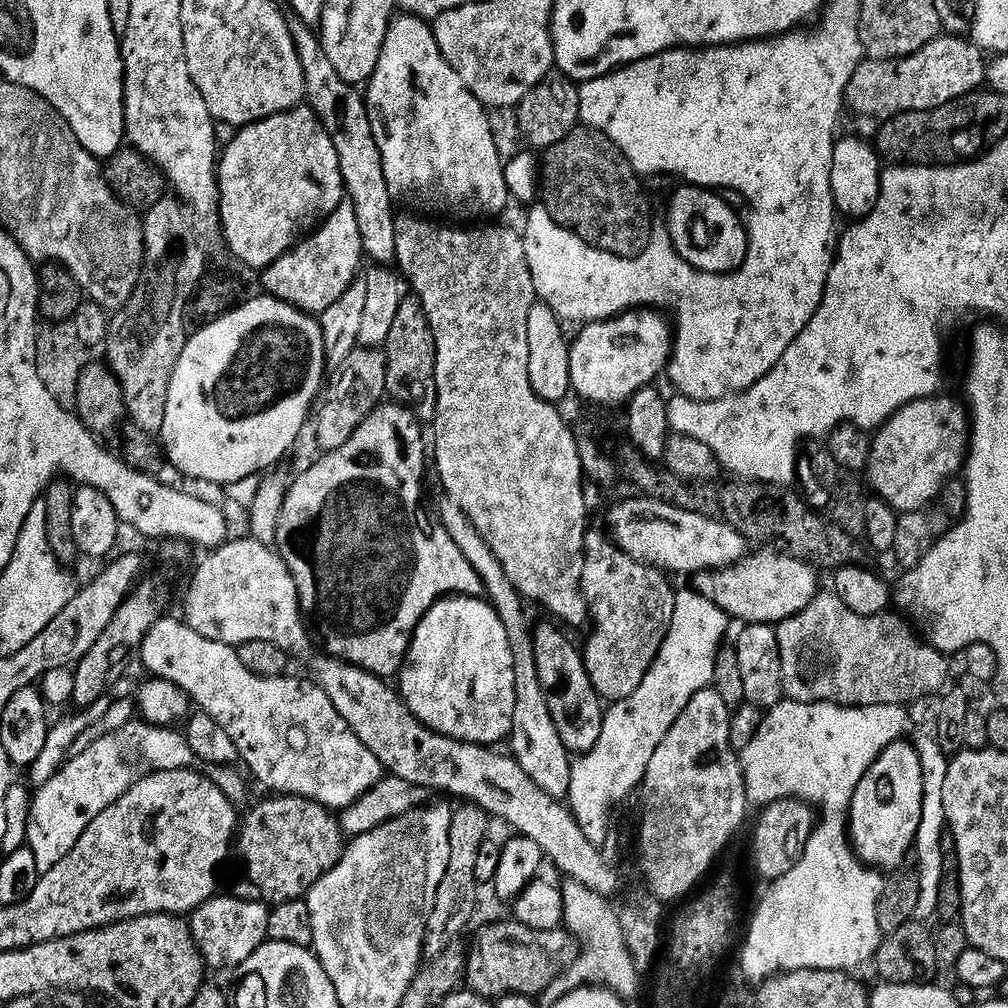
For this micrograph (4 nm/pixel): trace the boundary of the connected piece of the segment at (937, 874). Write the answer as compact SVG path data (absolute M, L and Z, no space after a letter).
M928 734L928 736L915 737L914 743L917 752L920 753L922 774L924 775L922 821L919 823L914 845L914 854L918 856L916 868L920 874L918 910L916 911L915 919L920 922L928 922L936 916L938 890L941 888L942 870L944 869L941 840L942 834L948 828L948 815L946 814L946 806L942 802L942 790L946 786L946 774L948 773L950 756L949 753L942 751L935 735Z

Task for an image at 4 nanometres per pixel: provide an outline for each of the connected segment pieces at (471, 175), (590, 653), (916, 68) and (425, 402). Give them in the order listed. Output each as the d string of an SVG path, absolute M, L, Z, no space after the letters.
M400 14L393 19L388 27L386 42L382 46L380 61L376 67L376 72L366 85L366 99L368 101L368 113L370 122L374 130L374 138L380 141L380 153L382 154L382 170L386 170L386 186L390 186L390 194L397 205L413 204L416 209L424 214L437 212L440 216L448 216L451 212L457 212L460 216L500 216L504 212L504 207L510 203L510 195L504 177L505 161L500 161L500 148L496 145L496 136L492 133L492 124L488 121L489 113L485 105L480 103L480 99L473 94L462 82L462 78L446 62L442 50L436 41L436 34L433 25L429 21L407 14Z
M589 531L584 540L582 586L596 629L588 645L583 645L582 655L601 701L630 698L658 658L678 610L676 592L667 579L671 580L661 569L627 556L607 531Z
M941 34L936 39L922 46L914 54L904 56L900 60L861 60L858 70L854 70L854 78L850 78L850 86L844 99L849 109L853 108L858 115L873 116L876 122L892 120L907 112L918 110L934 110L938 106L946 106L946 102L954 102L971 92L983 89L986 84L986 53L971 39L963 35Z
M415 296L407 297L400 306L384 350L388 358L388 394L397 403L412 405L413 412L423 423L433 423L437 412L437 340L429 316Z

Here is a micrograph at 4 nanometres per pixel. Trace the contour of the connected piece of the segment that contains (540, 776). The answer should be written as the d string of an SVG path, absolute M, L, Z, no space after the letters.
M445 499L444 502L440 508L440 516L438 512L439 523L448 531L450 538L454 538L458 550L466 554L466 562L470 562L470 566L474 566L474 570L482 578L485 593L498 618L502 618L502 626L506 626L506 634L510 638L516 674L516 705L510 737L511 755L520 763L522 770L526 770L526 774L530 774L530 778L534 778L534 782L538 782L538 786L546 790L546 794L550 794L555 800L563 801L570 790L573 757L558 734L558 726L554 726L554 718L550 714L550 706L546 702L544 687L539 678L536 637L534 627L532 628L532 616L528 613L529 605L520 595L520 591L512 585L510 578L506 576L506 570L502 570L502 562L498 562L494 550L490 550L482 534L478 534L468 515L451 499Z

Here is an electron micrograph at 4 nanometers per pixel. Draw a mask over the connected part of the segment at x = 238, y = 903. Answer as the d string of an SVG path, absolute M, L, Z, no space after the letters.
M215 896L197 908L190 918L192 936L209 966L242 966L268 938L271 909L260 900Z

